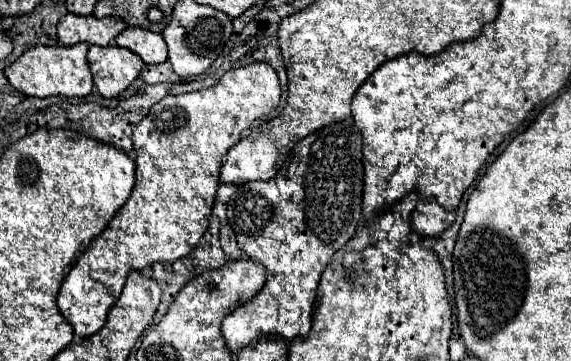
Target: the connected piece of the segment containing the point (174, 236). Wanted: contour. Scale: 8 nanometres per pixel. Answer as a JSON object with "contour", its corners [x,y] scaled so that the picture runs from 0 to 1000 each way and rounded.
{"contour":[[[443,172],[436,183],[398,199],[377,238],[317,260],[317,266],[289,266],[275,283],[261,316],[243,338],[233,366],[233,416],[236,416],[236,521],[219,560],[219,571],[201,593],[198,615],[159,670],[159,681],[142,704],[135,731],[114,765],[100,848],[110,881],[128,903],[135,936],[149,942],[149,931],[170,925],[187,892],[187,870],[198,842],[208,831],[215,787],[229,748],[247,753],[250,742],[275,726],[306,726],[345,681],[349,659],[363,643],[377,532],[384,515],[384,471],[394,427],[422,388],[426,360],[433,360],[450,327],[471,321],[485,305],[492,277],[489,216],[482,194],[464,172]]]}

